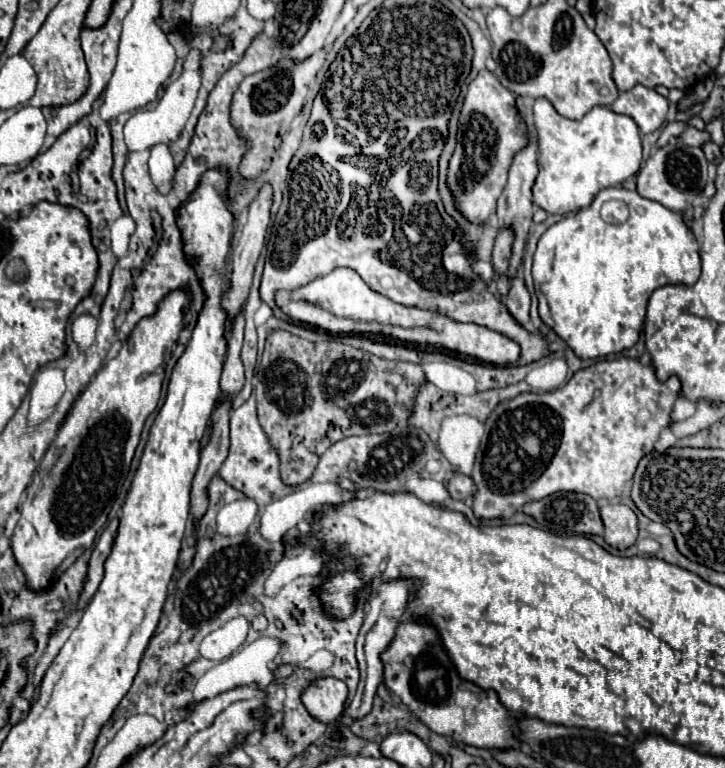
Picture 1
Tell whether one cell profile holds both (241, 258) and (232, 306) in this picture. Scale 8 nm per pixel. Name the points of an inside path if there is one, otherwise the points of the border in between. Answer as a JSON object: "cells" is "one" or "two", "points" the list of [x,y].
{"cells":"one","points":[[237,282]]}

